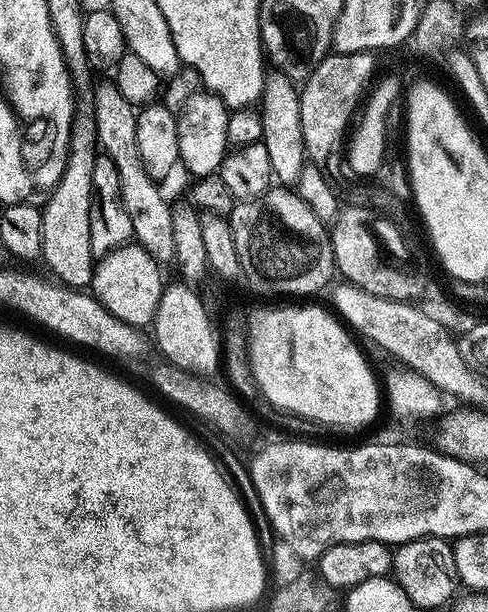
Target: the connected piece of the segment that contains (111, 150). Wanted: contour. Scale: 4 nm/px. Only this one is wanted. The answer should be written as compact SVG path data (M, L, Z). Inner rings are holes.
M116 83L101 84L93 92L93 114L97 122L95 140L103 147L104 155L115 162L119 170L121 183L121 201L131 218L133 240L141 245L151 258L155 258L162 266L171 265L177 259L175 246L175 226L173 225L172 209L167 206L166 197L161 191L158 181L147 174L143 166L143 158L139 154L139 138L137 137L138 109L123 94L119 94Z

